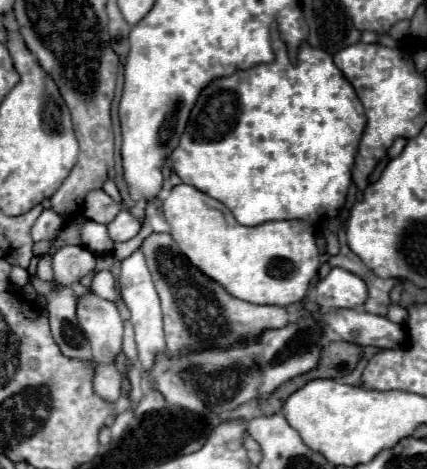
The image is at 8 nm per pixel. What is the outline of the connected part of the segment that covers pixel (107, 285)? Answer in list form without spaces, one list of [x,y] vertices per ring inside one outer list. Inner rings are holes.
[[[105,271],[107,275],[95,275],[93,277],[93,285],[91,285],[91,291],[93,293],[99,293],[99,295],[103,295],[105,299],[111,299],[111,301],[115,301],[117,297],[119,297],[119,293],[117,293],[117,287],[115,287],[115,277],[109,273],[109,271]]]

